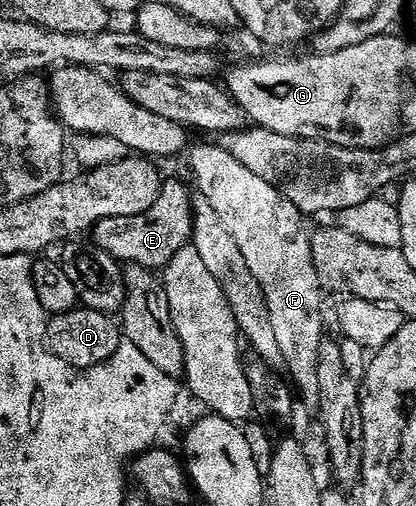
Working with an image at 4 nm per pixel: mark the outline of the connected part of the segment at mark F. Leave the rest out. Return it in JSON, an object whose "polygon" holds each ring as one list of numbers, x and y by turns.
{"polygon":[[222,144,194,145,190,146,189,154,191,173,199,187,198,194,207,198,209,207,217,211,229,235,233,235,237,247,241,247,241,255,245,255,249,271,253,271,257,283,261,283,261,291,265,291,269,319,273,319,273,331,277,335,277,344,281,346,286,372,291,372,290,380,293,385,295,380,297,393,299,388,298,396,303,396,311,407,318,406,317,363,321,343,325,340,325,293,319,284,317,267,313,267,308,230,303,230,304,214,293,207,293,203,289,203,289,199,285,199,277,187,253,175,249,167,237,163,237,159,233,159]]}

